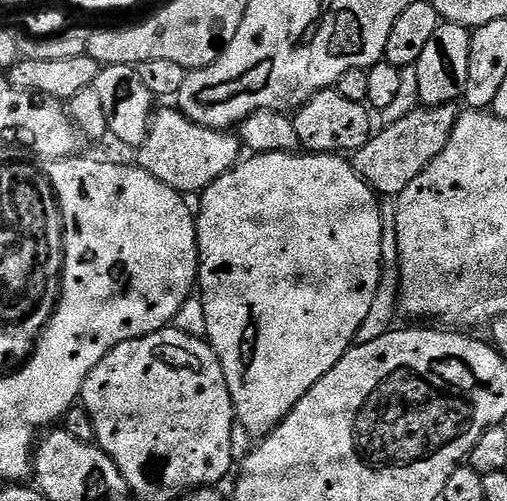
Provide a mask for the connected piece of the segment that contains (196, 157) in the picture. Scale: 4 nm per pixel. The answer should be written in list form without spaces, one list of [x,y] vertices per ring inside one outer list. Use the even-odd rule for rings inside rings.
[[[164,117],[164,125],[156,129],[156,135],[149,136],[147,149],[148,172],[181,195],[199,194],[213,185],[223,173],[227,173],[242,157],[242,141],[235,132],[211,129],[196,125],[193,121],[188,125],[176,125],[176,117]]]

